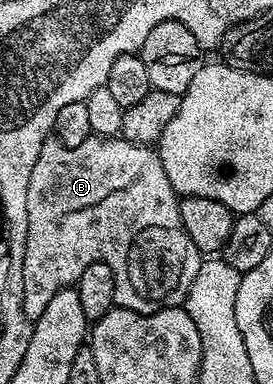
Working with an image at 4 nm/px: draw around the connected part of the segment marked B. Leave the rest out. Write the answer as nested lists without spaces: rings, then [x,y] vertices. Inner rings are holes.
[[[92,136],[84,140],[84,144],[65,146],[63,142],[48,140],[40,148],[40,156],[36,156],[36,168],[32,168],[32,180],[28,180],[28,240],[24,248],[24,292],[20,305],[27,318],[39,318],[48,308],[48,300],[56,296],[56,292],[73,287],[79,276],[88,268],[88,264],[103,262],[112,268],[112,276],[116,276],[115,307],[123,310],[135,310],[141,314],[151,314],[163,306],[182,306],[188,296],[188,288],[192,288],[192,280],[196,280],[196,272],[200,272],[200,264],[204,255],[192,244],[192,236],[184,232],[184,220],[180,220],[180,198],[175,194],[168,176],[164,172],[164,164],[160,160],[157,149],[129,142],[121,136]]]

